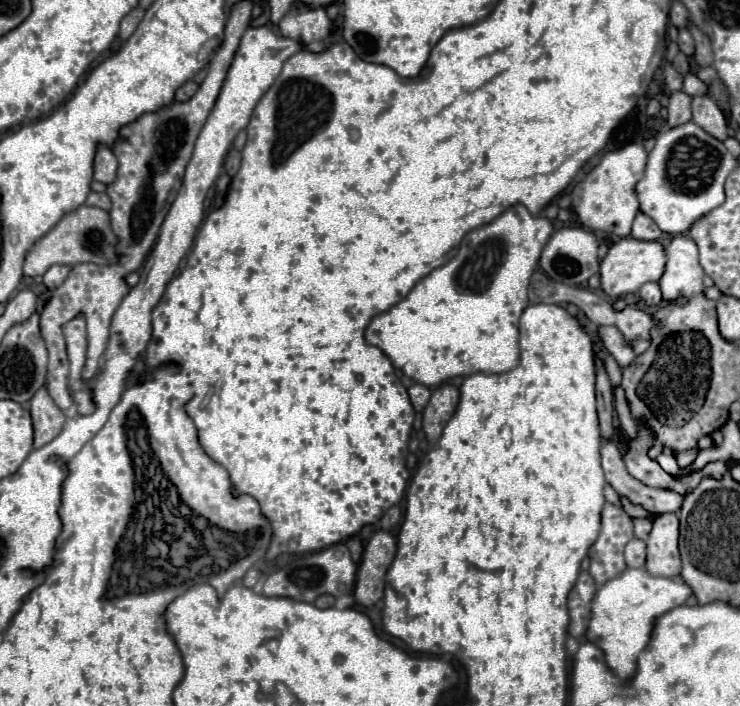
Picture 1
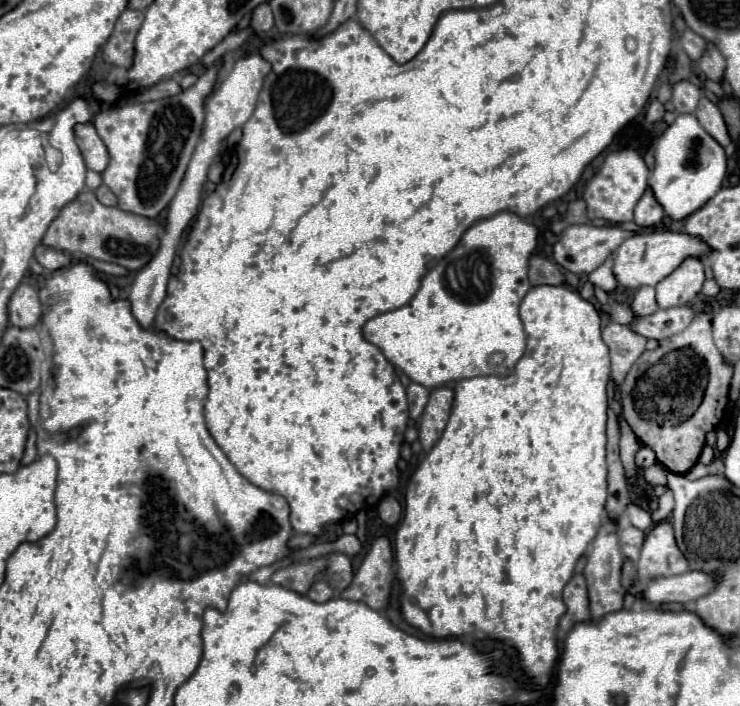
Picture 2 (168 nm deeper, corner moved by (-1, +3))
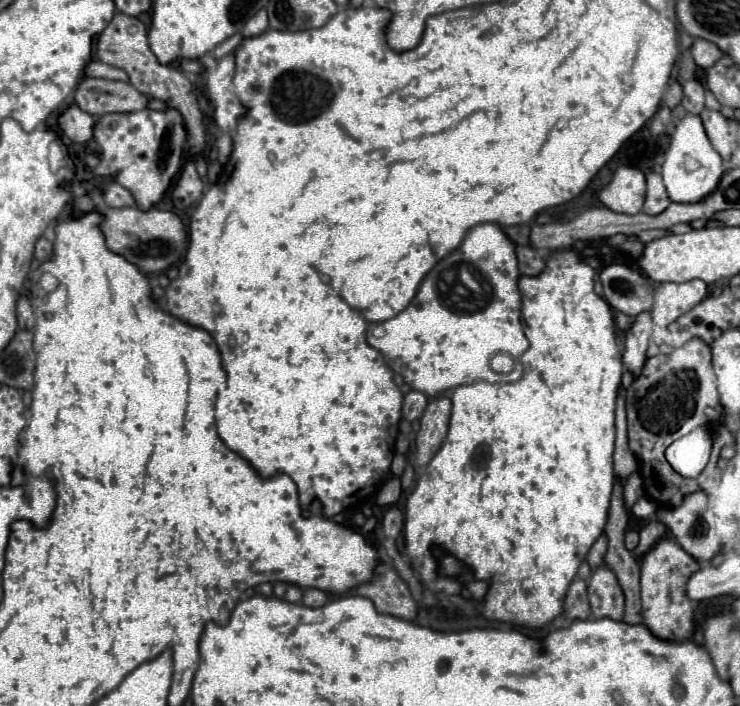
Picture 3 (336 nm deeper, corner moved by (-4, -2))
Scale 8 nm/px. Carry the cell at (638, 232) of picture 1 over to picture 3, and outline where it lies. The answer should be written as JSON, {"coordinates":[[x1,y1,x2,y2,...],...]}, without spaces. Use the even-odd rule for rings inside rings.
{"coordinates":[[648,171,646,173,646,181,648,181,648,189,646,189,646,201,644,201,644,209,642,211,646,215,658,215,658,213,662,213,670,205,668,193,664,189,660,173]]}

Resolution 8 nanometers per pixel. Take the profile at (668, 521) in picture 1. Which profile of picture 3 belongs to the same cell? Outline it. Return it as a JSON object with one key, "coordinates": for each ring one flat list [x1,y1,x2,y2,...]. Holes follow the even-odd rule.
{"coordinates":[[660,539,644,557,642,557,642,575,640,575,640,585,642,585,642,613,644,613,644,625,660,639,670,639,670,641,682,641,690,637,692,633,692,619,694,619,694,603,684,597,684,585,688,577,700,569,700,563,684,549,674,539]]}

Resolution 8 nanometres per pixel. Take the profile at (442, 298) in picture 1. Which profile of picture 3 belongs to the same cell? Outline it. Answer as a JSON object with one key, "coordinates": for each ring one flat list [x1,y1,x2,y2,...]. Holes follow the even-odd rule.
{"coordinates":[[496,223,476,225,464,237,460,247,424,277,416,297,402,313,388,321,368,325,366,341,370,347,384,353,384,359,388,357,388,365,394,373,402,375,412,389,420,389,420,393,428,397,436,397,438,393,474,381,516,383,524,375,522,353,528,349,528,339,520,321,522,293,518,281,516,243]]}

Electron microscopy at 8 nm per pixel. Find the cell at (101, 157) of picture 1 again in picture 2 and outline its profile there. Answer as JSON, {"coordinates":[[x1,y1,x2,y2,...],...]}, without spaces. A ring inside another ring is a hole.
{"coordinates":[[93,122,77,124,75,126,75,140,77,140,77,146,83,154,83,160,85,160,87,168,95,170,95,172,103,172,109,164,109,154,107,154,107,148,105,148,103,140,95,132]]}

